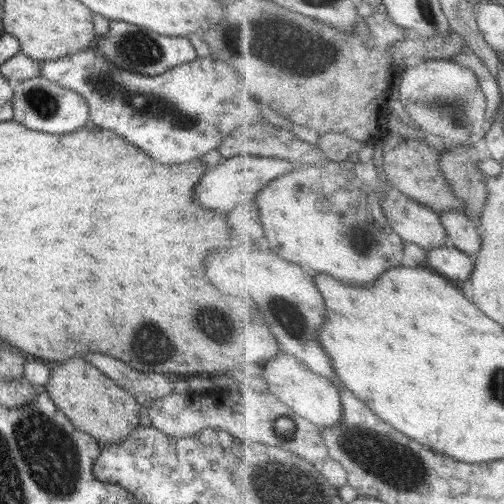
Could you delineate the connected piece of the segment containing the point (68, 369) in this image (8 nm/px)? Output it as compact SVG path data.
M76 357L51 365L52 374L43 390L76 428L84 430L100 443L120 443L140 425L141 404L92 364Z

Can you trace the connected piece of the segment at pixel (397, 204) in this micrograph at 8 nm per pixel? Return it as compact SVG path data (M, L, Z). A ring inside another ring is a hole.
M394 184L387 188L381 201L393 227L406 243L416 243L426 250L451 246L440 211L409 197Z

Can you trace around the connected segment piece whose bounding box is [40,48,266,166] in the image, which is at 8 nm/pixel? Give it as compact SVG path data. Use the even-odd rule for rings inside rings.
M88 48L59 59L41 62L40 74L45 79L81 94L88 103L89 118L96 127L115 132L156 162L174 166L200 159L205 154L215 155L220 143L234 128L244 124L256 125L256 122L266 119L264 106L256 104L252 90L250 94L238 90L238 76L232 67L221 60L214 60L212 56L197 56L192 62L170 67L164 74L150 76L122 70L96 52L97 50Z

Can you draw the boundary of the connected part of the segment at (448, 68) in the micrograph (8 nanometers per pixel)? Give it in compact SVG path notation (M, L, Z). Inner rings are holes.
M430 59L412 64L402 74L400 92L407 113L424 132L441 136L450 144L475 147L480 140L486 140L487 132L482 124L487 117L489 100L480 77L471 68L466 68L452 59Z

